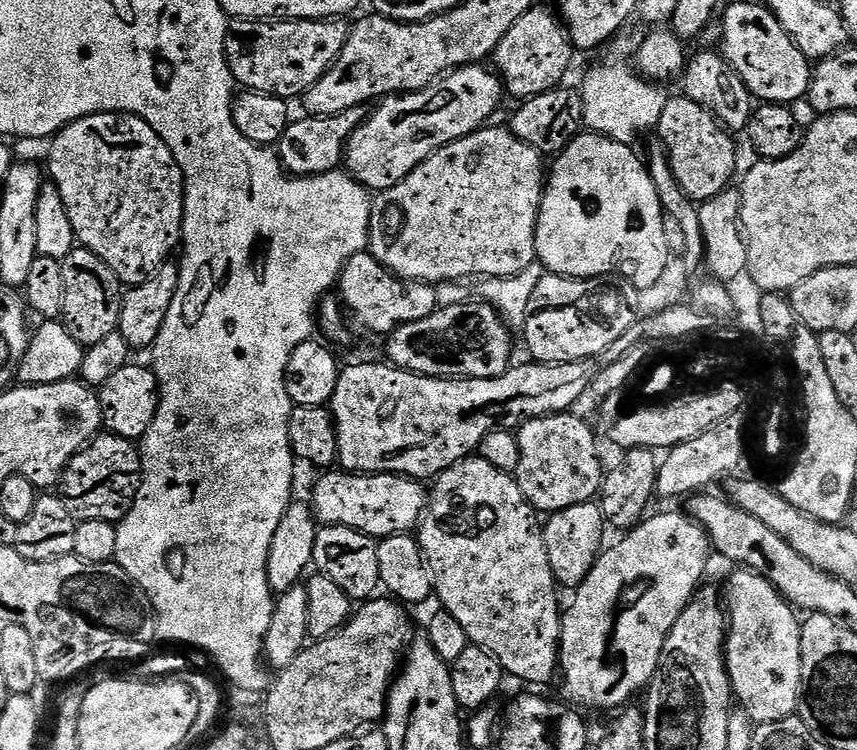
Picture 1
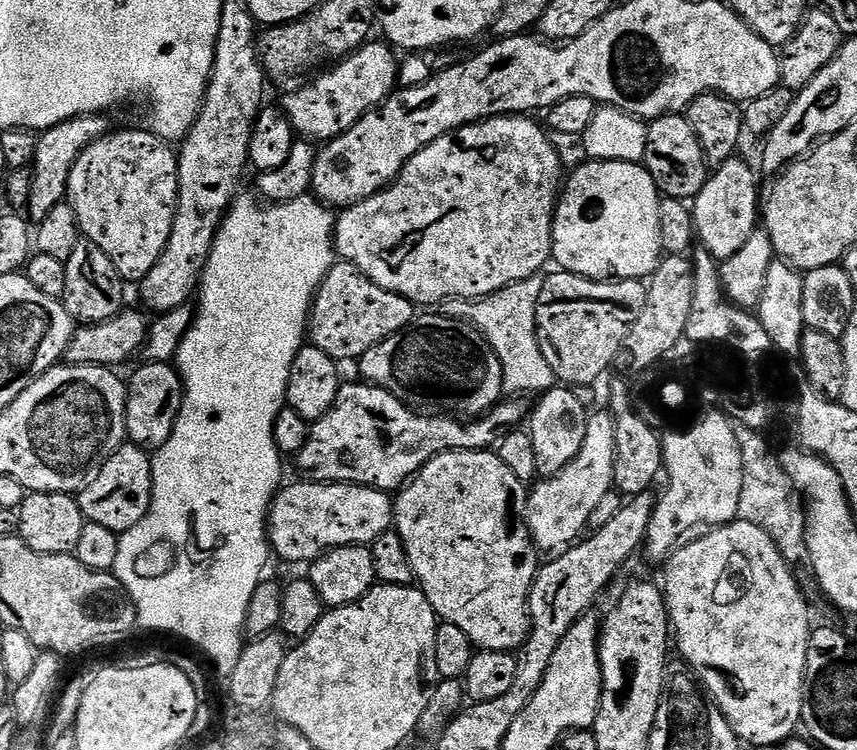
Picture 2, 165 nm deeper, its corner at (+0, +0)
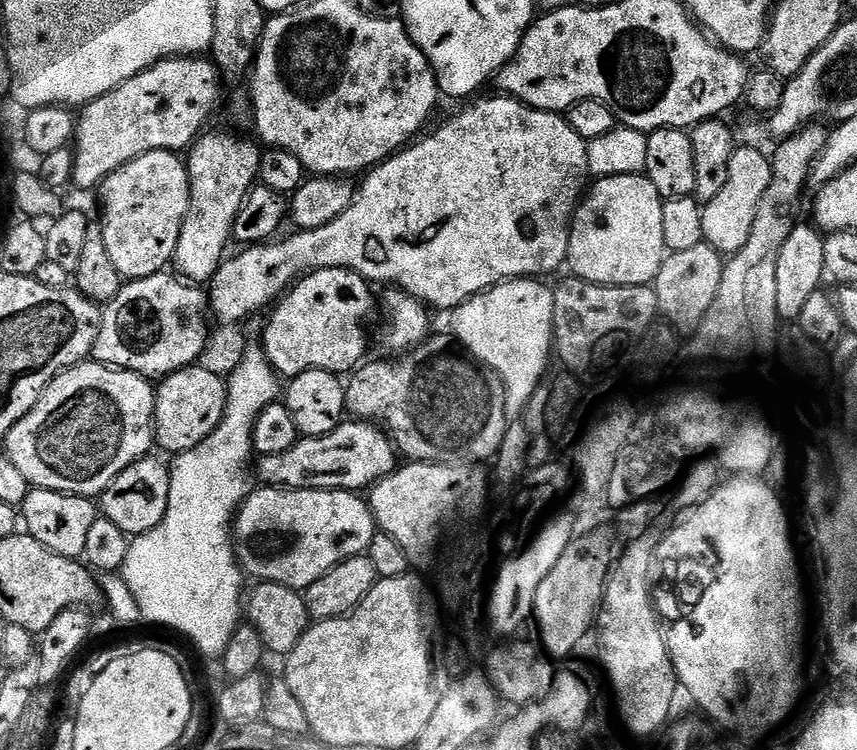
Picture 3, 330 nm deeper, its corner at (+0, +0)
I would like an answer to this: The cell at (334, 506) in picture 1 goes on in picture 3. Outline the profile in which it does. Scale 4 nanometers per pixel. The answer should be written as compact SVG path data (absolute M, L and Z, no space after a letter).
M260 486L257 489L257 492L255 489L240 505L234 517L234 527L230 532L236 550L236 562L249 577L251 577L250 575L253 576L251 578L253 581L263 582L269 580L275 584L290 586L297 590L309 588L314 582L318 582L318 578L322 578L322 574L326 574L326 570L338 566L344 560L349 560L351 556L367 553L370 542L378 534L376 519L372 516L372 510L368 507L368 501L363 495L345 492L339 488L273 488L271 486Z

